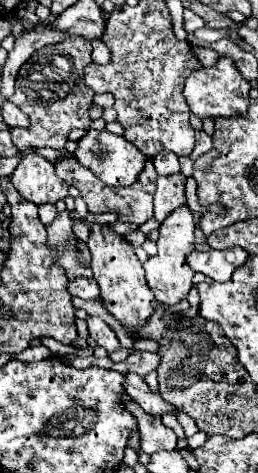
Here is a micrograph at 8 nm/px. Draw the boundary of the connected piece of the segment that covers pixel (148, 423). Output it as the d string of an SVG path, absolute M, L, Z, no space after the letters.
M127 394L123 396L123 402L127 406L127 410L137 416L137 422L141 426L141 452L145 454L153 454L159 450L175 450L177 448L177 436L171 428L163 426L161 420L145 414L145 410L133 402Z

